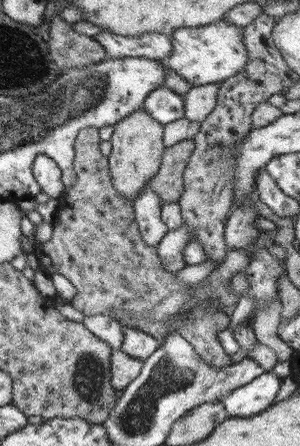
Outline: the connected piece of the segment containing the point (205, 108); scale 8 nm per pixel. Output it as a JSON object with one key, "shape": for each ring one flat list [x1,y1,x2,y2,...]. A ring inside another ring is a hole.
{"shape":[[221,82,192,87,183,97,183,118,202,122,211,114,217,104]]}

